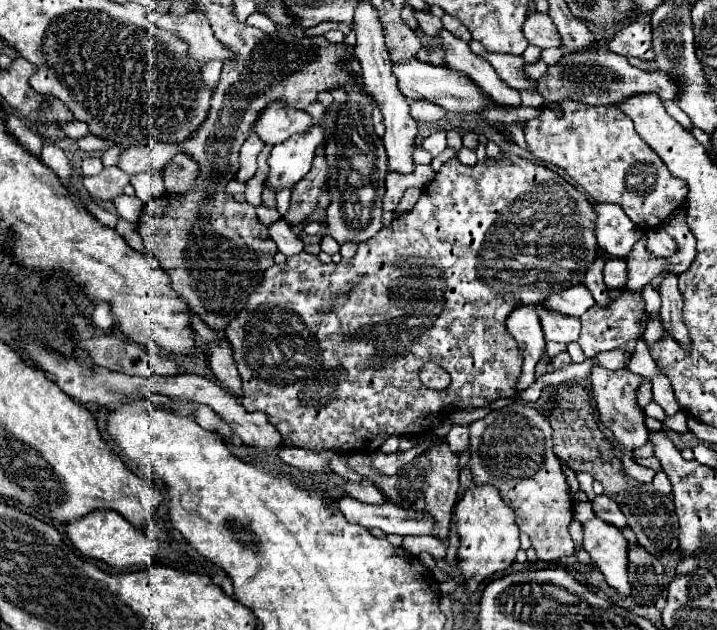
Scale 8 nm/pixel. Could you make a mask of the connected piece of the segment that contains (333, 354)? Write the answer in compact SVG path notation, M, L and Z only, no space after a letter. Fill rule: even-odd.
M507 155L507 159L491 161L485 159L475 167L467 167L459 163L457 157L449 159L435 175L435 179L423 189L421 197L413 205L409 213L399 215L389 227L383 227L371 241L365 241L357 247L353 259L343 259L341 263L321 263L317 255L299 253L287 257L283 265L273 265L263 273L263 281L257 285L255 293L251 293L245 309L231 321L225 329L227 341L233 347L233 359L237 363L239 375L243 379L243 397L241 405L247 411L263 411L269 421L279 429L279 433L295 447L309 451L335 451L335 453L375 453L379 445L383 445L393 435L409 435L421 437L431 433L433 420L444 413L447 407L455 409L473 409L487 407L495 399L513 397L515 383L521 375L521 355L515 339L505 329L507 315L519 305L537 305L543 303L551 293L559 293L567 287L579 285L585 277L587 267L597 257L597 239L595 239L595 211L589 199L577 191L571 183L559 177L555 171L545 169L533 161ZM433 361L443 367L451 375L451 383L443 391L427 389L421 379L421 367Z

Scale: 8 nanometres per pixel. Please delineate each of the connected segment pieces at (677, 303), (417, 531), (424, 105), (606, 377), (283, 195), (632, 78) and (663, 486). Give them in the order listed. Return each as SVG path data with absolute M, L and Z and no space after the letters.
M667 273L661 287L659 287L663 305L661 305L661 323L665 327L665 333L679 341L683 349L691 349L691 339L687 333L687 327L683 325L683 297L677 287L677 275Z
M351 497L333 499L331 511L343 513L347 521L359 523L367 529L379 527L385 533L397 533L397 535L429 535L433 523L431 517L397 507L393 503L369 505Z
M413 101L411 103L411 117L415 121L423 121L423 123L431 123L431 121L439 121L445 117L445 109L441 109L439 105L433 105L429 101Z
M593 365L591 373L589 373L589 387L591 387L591 397L595 399L597 411L599 411L599 419L603 421L603 425L615 435L615 439L629 451L635 451L639 447L643 447L647 443L647 427L645 427L645 413L643 409L637 405L637 389L639 385L645 381L645 377L635 375L635 373L627 373L627 369L617 369L617 371L609 371L605 367Z
M284 189L283 191L280 191L279 193L277 193L276 195L277 208L282 219L287 213L287 210L290 205L290 199L291 199L290 189Z
M599 47L583 53L569 53L557 65L549 67L549 75L541 81L535 81L537 89L549 101L581 101L587 105L615 105L625 101L635 93L657 93L663 101L675 101L679 97L679 85L659 71L641 71L631 67L629 61L621 55L611 53L607 47Z
M659 471L659 473L655 475L653 487L655 487L659 493L663 493L663 495L671 495L671 483L667 481L667 475L665 475L663 471Z

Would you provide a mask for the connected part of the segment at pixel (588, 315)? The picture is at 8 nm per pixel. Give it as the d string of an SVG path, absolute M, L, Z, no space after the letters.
M623 289L611 299L611 305L593 305L581 315L581 335L579 345L587 357L595 357L601 351L613 351L613 349L625 349L627 353L635 351L637 339L643 335L645 327L641 325L641 317L645 313L645 301L639 293L631 293Z

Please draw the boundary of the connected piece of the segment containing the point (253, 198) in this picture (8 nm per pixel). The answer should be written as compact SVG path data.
M265 146L257 159L258 169L253 178L246 182L245 198L253 206L262 203L263 183L269 172L267 159L269 158L272 147Z

